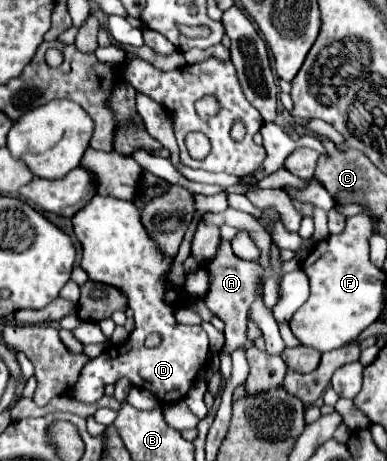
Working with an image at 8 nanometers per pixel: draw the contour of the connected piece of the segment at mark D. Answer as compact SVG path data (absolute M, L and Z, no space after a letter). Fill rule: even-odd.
M95 196L83 210L73 216L75 236L83 246L81 266L93 282L121 288L127 306L135 312L135 330L125 344L107 348L99 358L87 362L79 382L71 388L71 396L81 402L97 402L107 384L119 378L129 378L137 388L149 390L159 402L171 404L189 392L199 372L207 366L209 340L201 326L185 326L175 320L175 308L183 302L165 302L165 276L173 258L165 256L159 246L147 236L141 224L141 212L133 202L111 196ZM149 334L161 334L157 348L147 348L143 342ZM163 338L167 340L163 344Z

